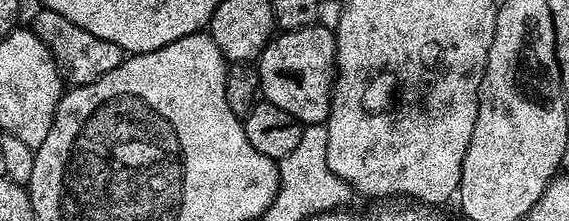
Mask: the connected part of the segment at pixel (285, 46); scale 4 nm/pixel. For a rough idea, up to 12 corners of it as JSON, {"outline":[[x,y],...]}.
{"outline":[[334,30],[282,32],[256,66],[260,96],[328,122]]}

